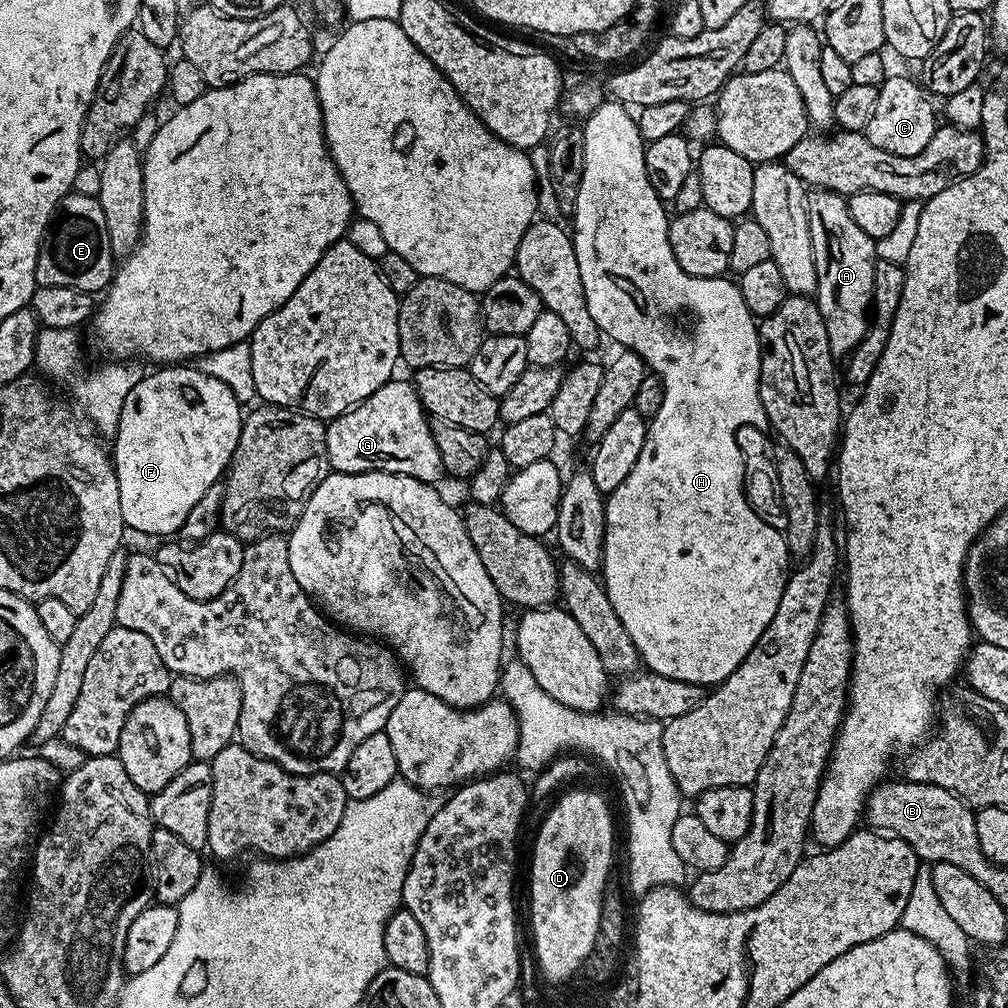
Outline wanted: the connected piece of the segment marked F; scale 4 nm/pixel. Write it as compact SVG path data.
M160 366L155 370L144 375L122 402L122 418L114 437L114 467L125 529L168 538L171 532L179 533L190 506L227 473L240 437L242 405L226 382L207 376L199 367Z

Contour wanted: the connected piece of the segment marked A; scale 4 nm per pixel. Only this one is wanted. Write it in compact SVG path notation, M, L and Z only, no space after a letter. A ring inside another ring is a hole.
M812 190L807 197L810 242L814 246L814 266L818 270L814 299L822 314L822 322L826 322L826 338L830 338L833 357L847 358L868 333L870 313L874 308L876 241L855 224L854 218L850 218L847 199L840 193Z

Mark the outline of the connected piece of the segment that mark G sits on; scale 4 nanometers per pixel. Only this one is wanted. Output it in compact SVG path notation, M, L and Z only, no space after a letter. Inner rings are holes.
M407 379L389 380L355 408L327 421L326 454L333 472L393 472L431 485L445 475L430 417L424 411L416 387Z

